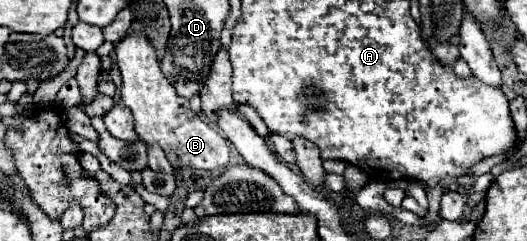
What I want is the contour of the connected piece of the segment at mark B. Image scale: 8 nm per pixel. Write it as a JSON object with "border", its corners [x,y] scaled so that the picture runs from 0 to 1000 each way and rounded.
{"border":[[[249,133],[218,183],[222,274],[233,315],[230,423],[256,481],[256,548],[275,598],[302,598],[328,697],[381,697],[412,705],[435,672],[435,598],[431,581],[385,506],[359,440],[355,407],[340,407],[332,365],[309,315],[298,216],[275,141]]]}

